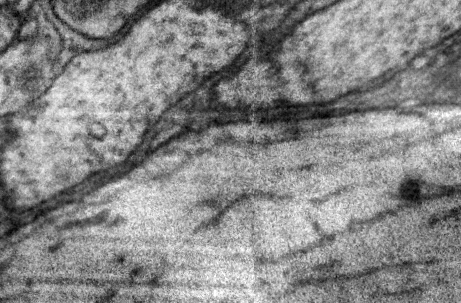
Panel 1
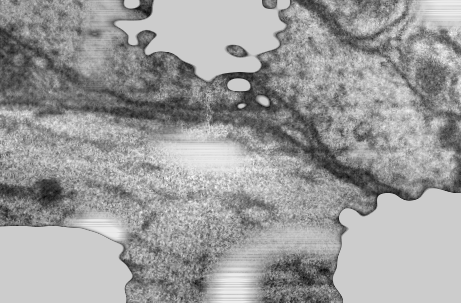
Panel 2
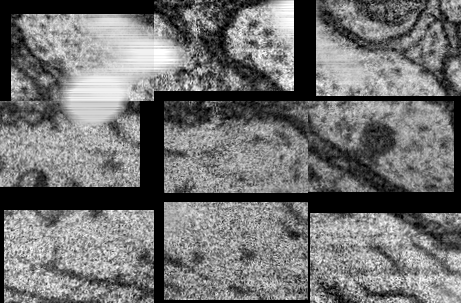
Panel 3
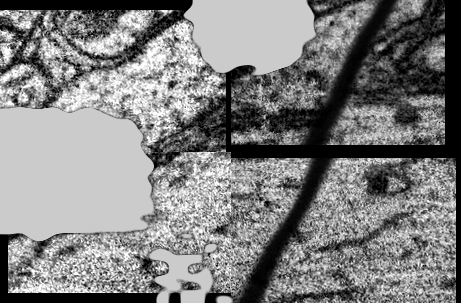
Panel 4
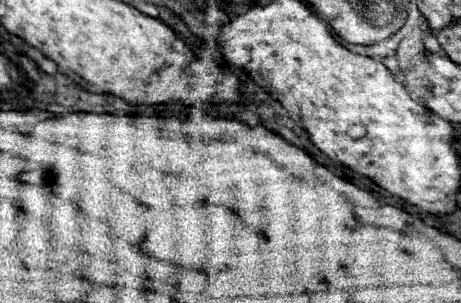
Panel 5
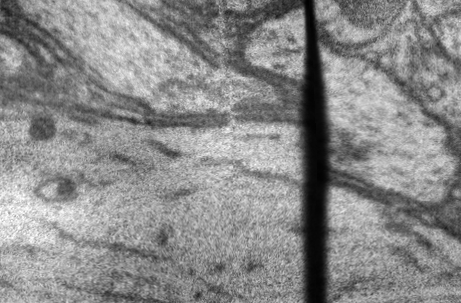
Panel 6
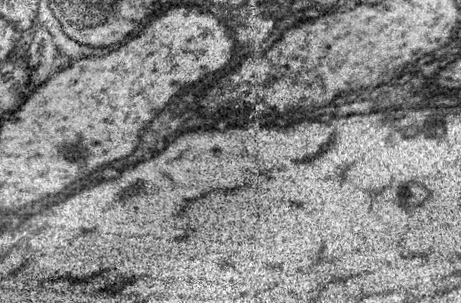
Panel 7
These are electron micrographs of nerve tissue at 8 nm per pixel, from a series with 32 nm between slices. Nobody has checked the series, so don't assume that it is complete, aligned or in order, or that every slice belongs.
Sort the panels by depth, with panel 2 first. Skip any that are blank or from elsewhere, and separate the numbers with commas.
2, 1, 5, 4, 6, 7, 3

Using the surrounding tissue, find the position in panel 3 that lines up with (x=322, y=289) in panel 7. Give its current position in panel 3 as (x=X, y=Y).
(x=144, y=291)

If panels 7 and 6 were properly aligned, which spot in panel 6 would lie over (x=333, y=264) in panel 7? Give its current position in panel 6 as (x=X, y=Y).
(x=151, y=263)

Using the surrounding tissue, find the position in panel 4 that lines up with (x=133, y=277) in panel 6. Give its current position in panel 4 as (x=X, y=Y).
(x=324, y=273)

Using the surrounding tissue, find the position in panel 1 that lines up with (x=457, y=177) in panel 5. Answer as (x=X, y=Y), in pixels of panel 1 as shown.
(x=0, y=173)

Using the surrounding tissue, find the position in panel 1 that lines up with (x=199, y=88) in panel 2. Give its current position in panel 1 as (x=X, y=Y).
(x=261, y=88)

